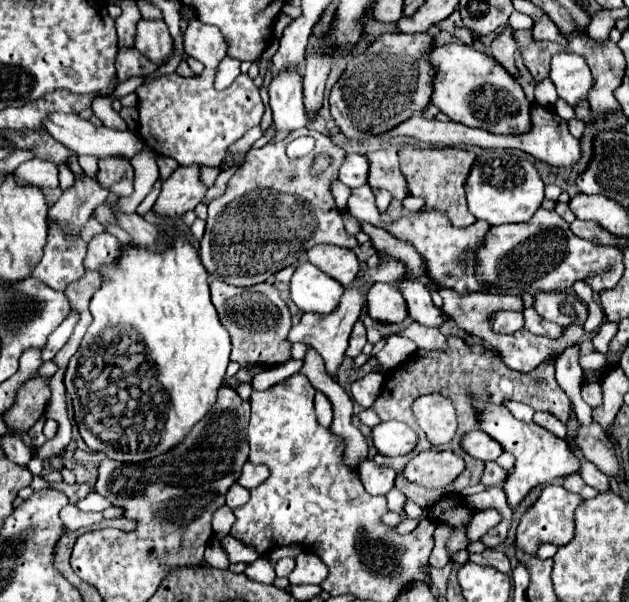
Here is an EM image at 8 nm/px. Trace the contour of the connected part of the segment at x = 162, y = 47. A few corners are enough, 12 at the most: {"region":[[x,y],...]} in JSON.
{"region":[[140,19],[134,47],[152,61],[172,51],[164,19]]}

